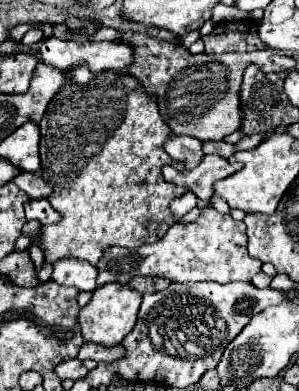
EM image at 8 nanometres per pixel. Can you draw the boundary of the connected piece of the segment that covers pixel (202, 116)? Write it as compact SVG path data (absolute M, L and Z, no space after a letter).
M124 33L122 43L134 47L134 61L126 67L126 73L140 81L144 93L154 95L158 111L174 135L190 135L200 141L222 141L226 135L238 131L242 115L238 111L238 91L242 83L242 71L250 65L246 53L224 53L218 59L210 59L206 53L192 55L180 43L158 41L142 33Z

